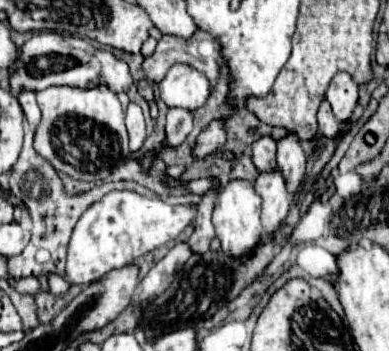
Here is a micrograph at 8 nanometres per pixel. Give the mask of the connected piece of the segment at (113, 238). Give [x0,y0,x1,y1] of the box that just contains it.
[64,190,196,284]

